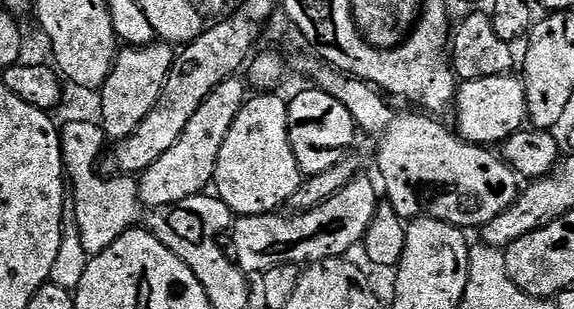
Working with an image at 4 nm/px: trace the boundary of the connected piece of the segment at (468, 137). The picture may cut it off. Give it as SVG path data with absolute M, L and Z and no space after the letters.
M516 73L487 76L486 78L470 78L462 81L457 87L455 111L457 110L457 126L455 130L466 142L471 142L486 148L492 147L492 142L504 144L511 135L526 125L527 92L525 83Z

